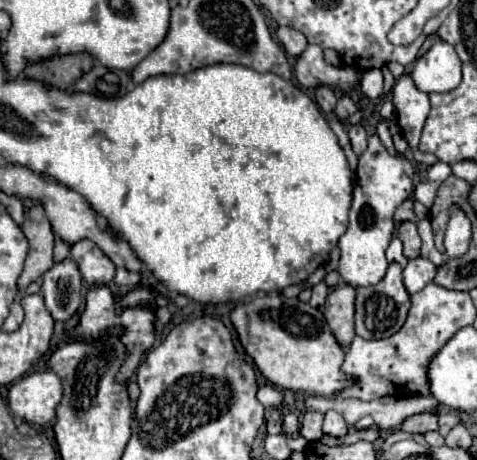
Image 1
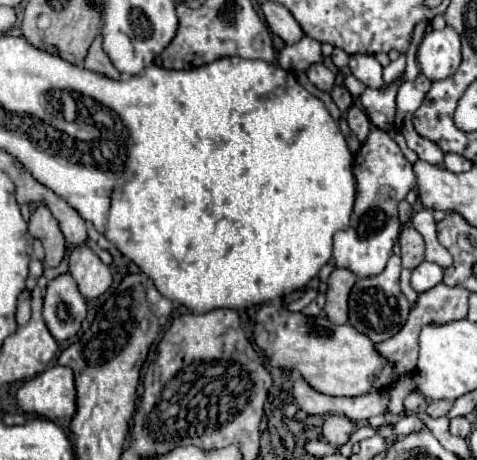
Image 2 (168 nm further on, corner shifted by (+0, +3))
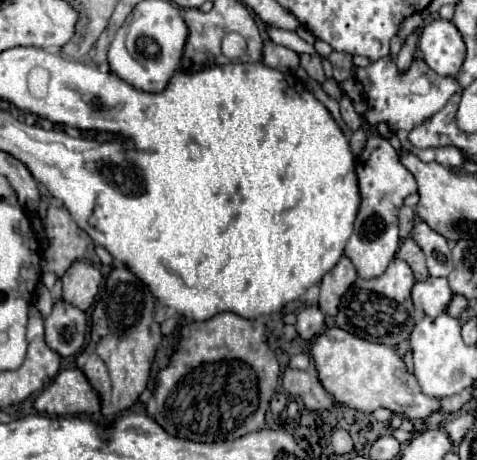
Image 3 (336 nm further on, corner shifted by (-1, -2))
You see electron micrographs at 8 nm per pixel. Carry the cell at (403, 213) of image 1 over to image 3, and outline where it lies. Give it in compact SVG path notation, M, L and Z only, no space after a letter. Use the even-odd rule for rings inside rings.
M402 206L398 218L400 218L400 238L408 238L412 232L412 226L414 226L414 218L416 218L414 210L408 206Z

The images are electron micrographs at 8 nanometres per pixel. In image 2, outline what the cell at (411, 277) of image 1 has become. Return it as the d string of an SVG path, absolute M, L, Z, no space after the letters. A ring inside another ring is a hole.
M423 261L411 273L411 287L417 293L423 293L423 291L435 287L437 283L441 283L441 279L443 279L443 269L439 265L435 265L435 263Z

